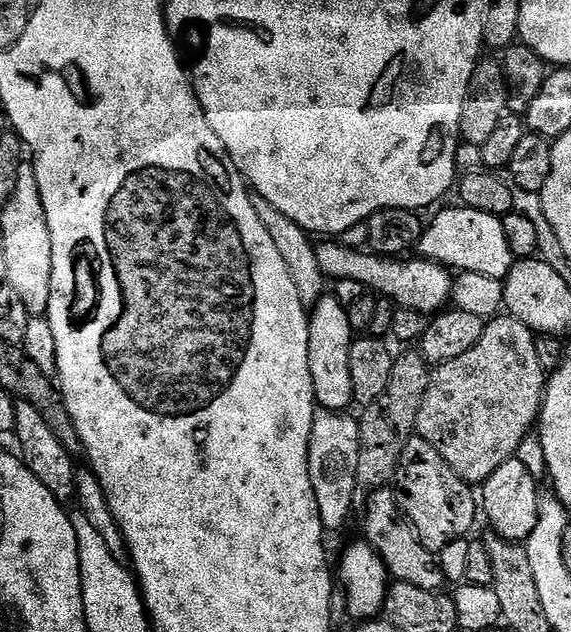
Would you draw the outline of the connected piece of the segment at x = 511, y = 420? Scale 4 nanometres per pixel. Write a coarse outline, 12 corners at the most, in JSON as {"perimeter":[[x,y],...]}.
{"perimeter":[[486,321],[430,373],[415,434],[484,484],[538,425],[534,331]]}

